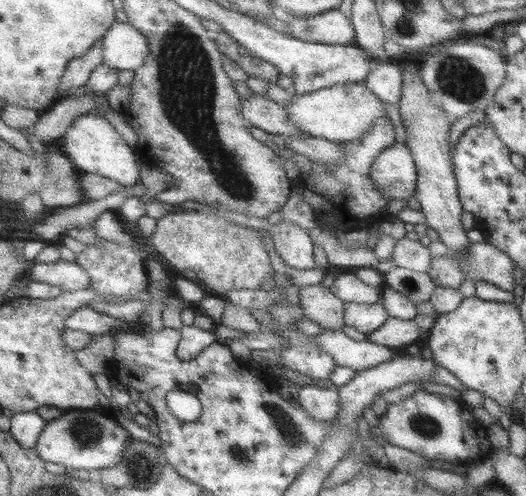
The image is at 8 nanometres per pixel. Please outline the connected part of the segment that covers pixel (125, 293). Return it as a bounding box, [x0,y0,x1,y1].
[76,238,151,303]

